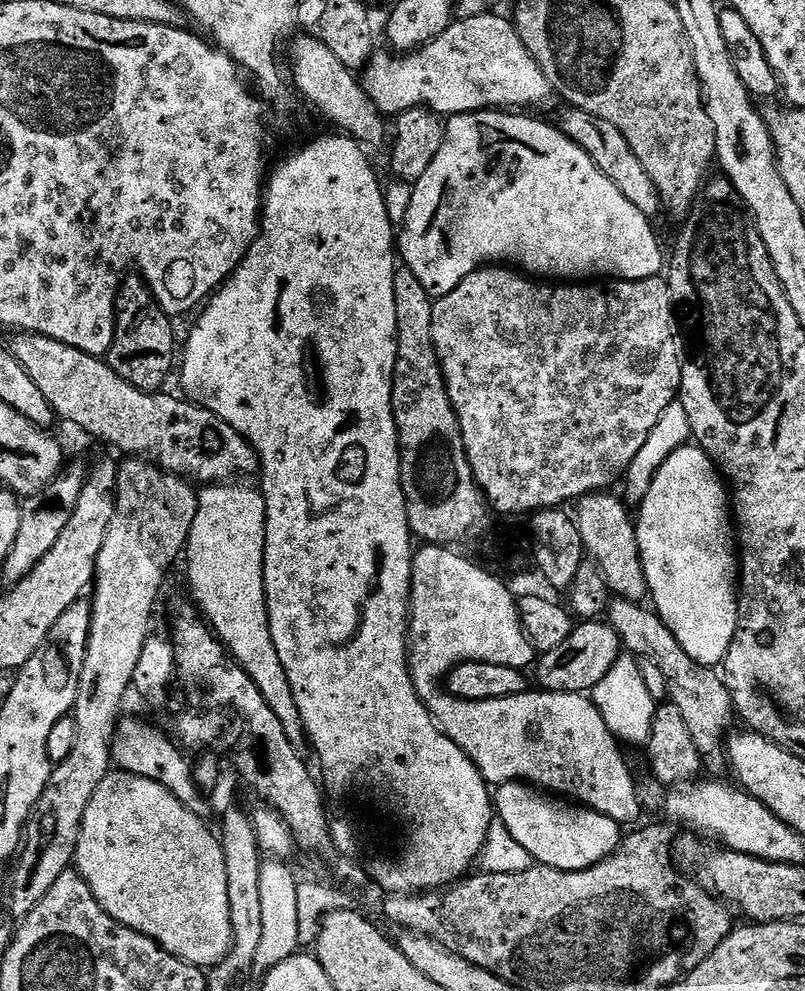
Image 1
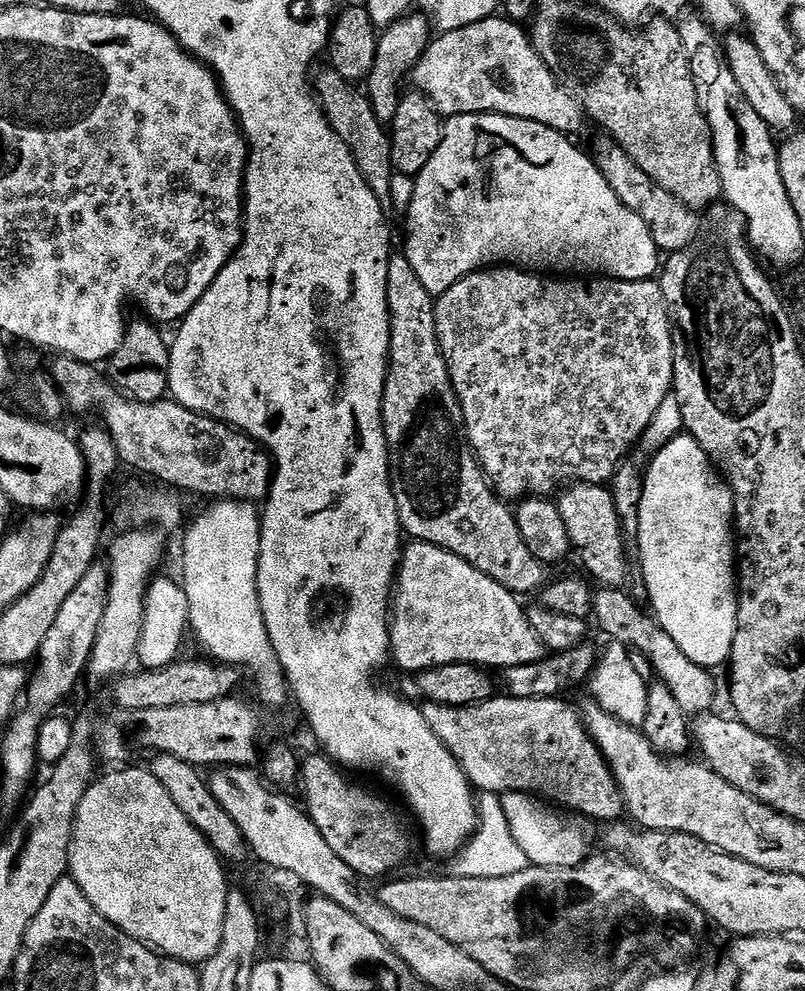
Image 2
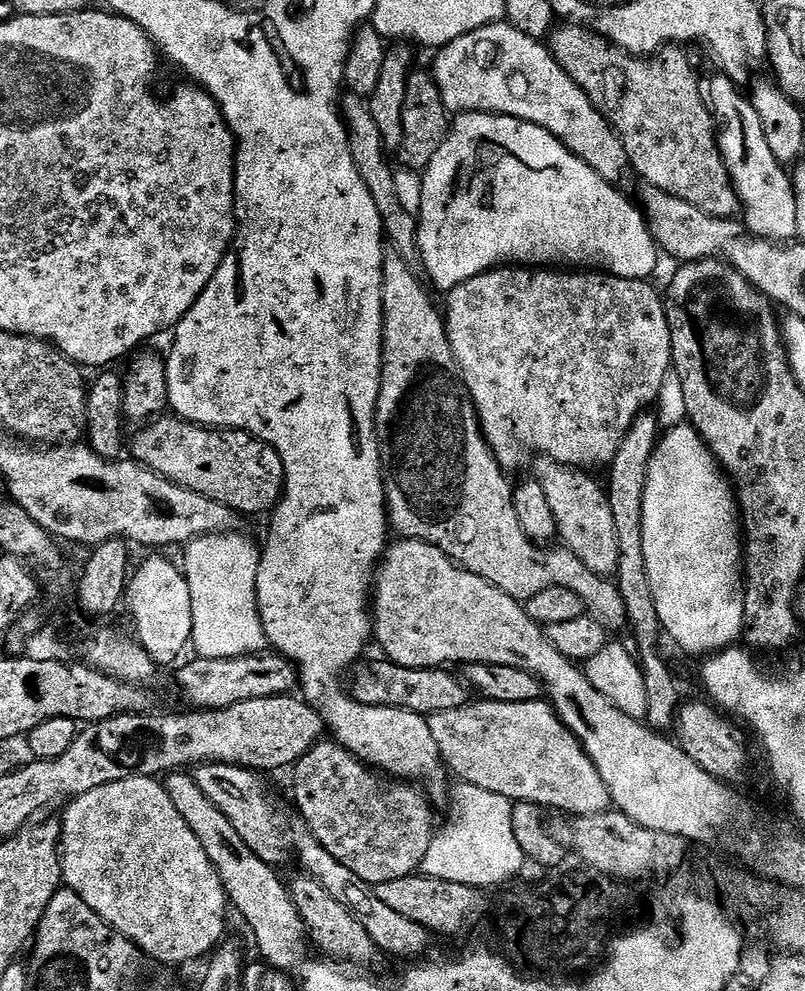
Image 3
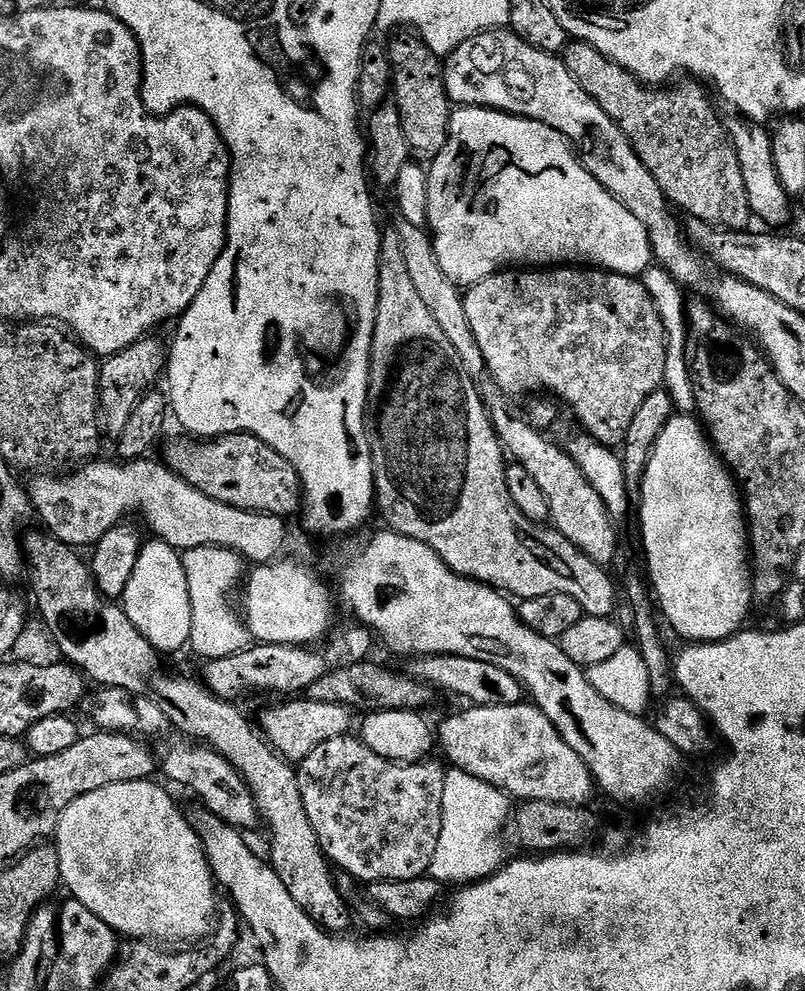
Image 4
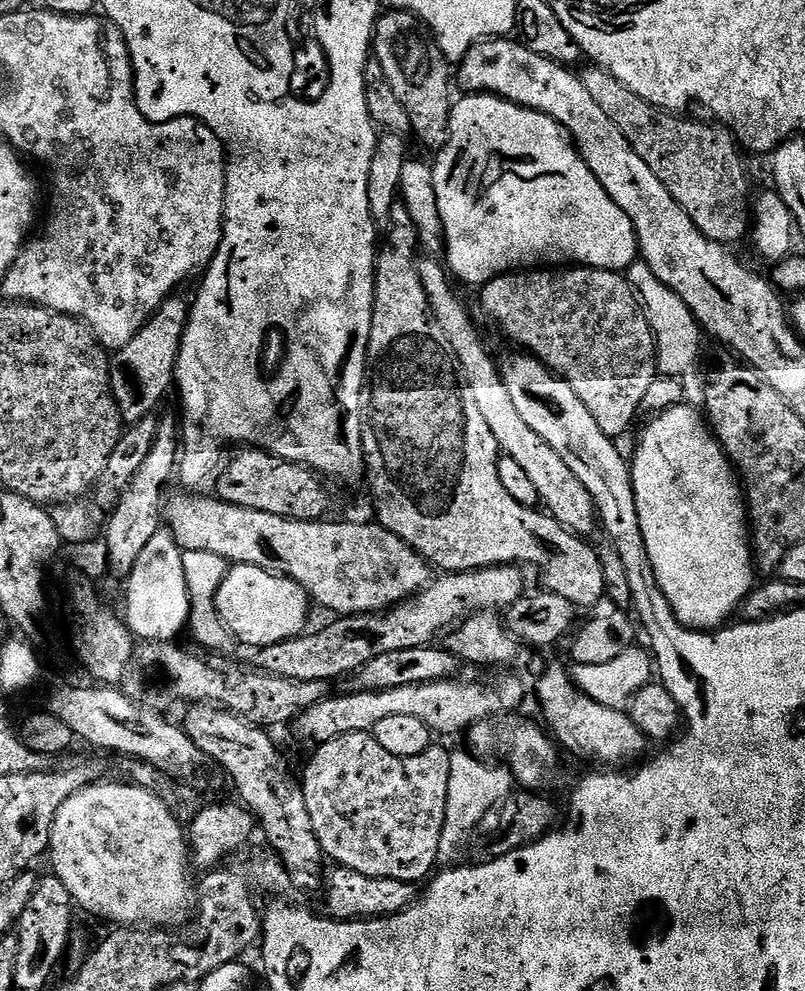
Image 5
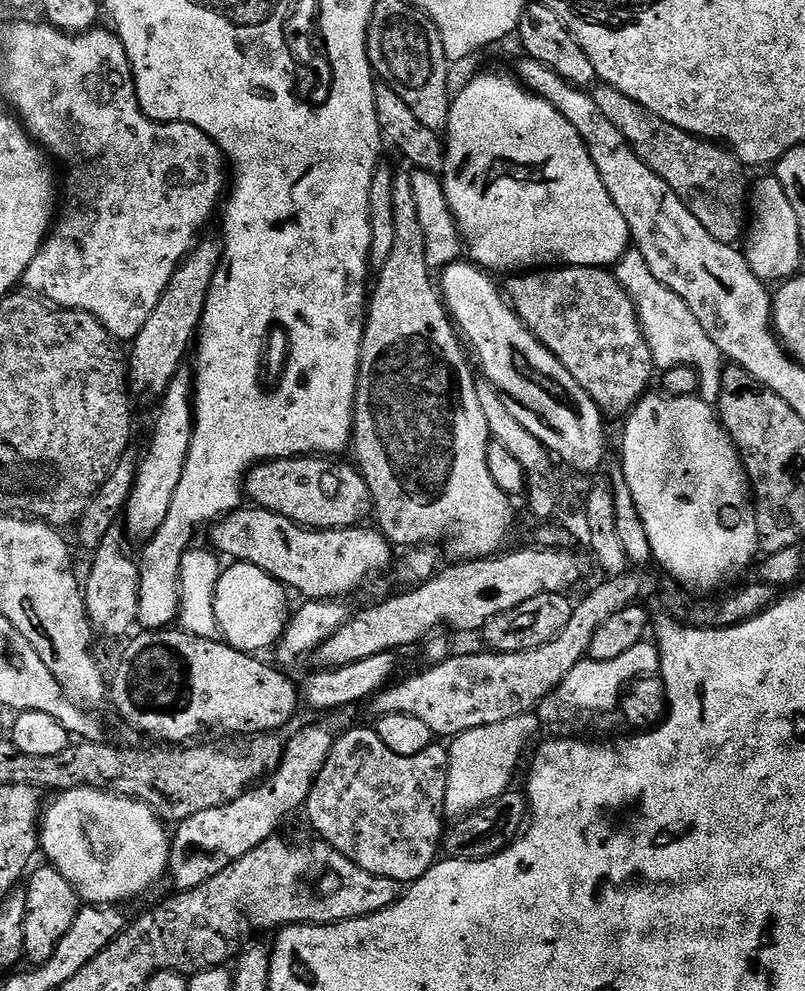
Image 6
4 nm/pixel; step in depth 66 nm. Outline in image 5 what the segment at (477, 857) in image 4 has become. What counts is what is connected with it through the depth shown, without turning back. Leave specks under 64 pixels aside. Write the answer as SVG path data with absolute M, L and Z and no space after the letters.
M453 751L450 758L450 784L446 799L445 825L442 826L442 836L439 846L438 857L441 861L454 862L464 843L468 840L468 835L475 833L480 824L484 821L484 816L491 808L497 807L500 801L514 791L514 781L512 773L507 767L496 762L489 762L471 751Z

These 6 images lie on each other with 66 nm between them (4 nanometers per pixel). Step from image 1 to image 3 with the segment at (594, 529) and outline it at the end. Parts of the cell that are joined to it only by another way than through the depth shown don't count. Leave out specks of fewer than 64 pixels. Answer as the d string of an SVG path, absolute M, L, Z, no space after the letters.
M537 459L535 468L534 478L542 486L554 513L559 543L569 548L574 558L579 558L589 570L594 570L594 574L605 578L615 577L618 570L618 534L605 485L592 477L595 475L570 468L556 460Z

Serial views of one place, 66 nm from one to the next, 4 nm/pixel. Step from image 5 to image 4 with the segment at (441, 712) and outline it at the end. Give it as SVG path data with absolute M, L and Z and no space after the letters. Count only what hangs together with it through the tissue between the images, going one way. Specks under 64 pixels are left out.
M288 698L283 702L285 704L276 704L261 714L258 728L272 749L289 762L302 761L310 750L314 750L314 746L322 746L322 742L330 742L330 738L347 736L353 731L353 709L343 704L314 702L307 698Z

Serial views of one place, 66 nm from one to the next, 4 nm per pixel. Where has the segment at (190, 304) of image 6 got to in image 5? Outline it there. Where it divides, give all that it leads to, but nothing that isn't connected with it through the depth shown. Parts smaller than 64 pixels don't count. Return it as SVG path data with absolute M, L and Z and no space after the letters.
M180 294L169 296L166 302L162 302L162 306L158 306L156 313L144 323L142 330L138 330L138 334L134 334L134 338L130 338L130 342L126 342L126 346L119 348L111 357L112 396L116 399L121 420L135 422L141 420L143 416L153 415L157 411L155 408L163 402L168 388L170 392L176 379L176 363L178 362L184 331L188 325L189 311L190 304L187 299L184 301Z

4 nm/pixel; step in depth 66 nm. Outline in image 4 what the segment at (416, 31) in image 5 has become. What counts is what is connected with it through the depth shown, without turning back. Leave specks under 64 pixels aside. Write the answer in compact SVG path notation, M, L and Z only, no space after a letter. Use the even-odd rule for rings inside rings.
M396 34L387 45L392 63L394 103L402 118L402 130L410 141L413 157L420 162L431 162L442 154L448 141L454 105L444 85L444 65L415 34ZM396 96L396 97L395 97ZM425 160L425 161L424 161Z

